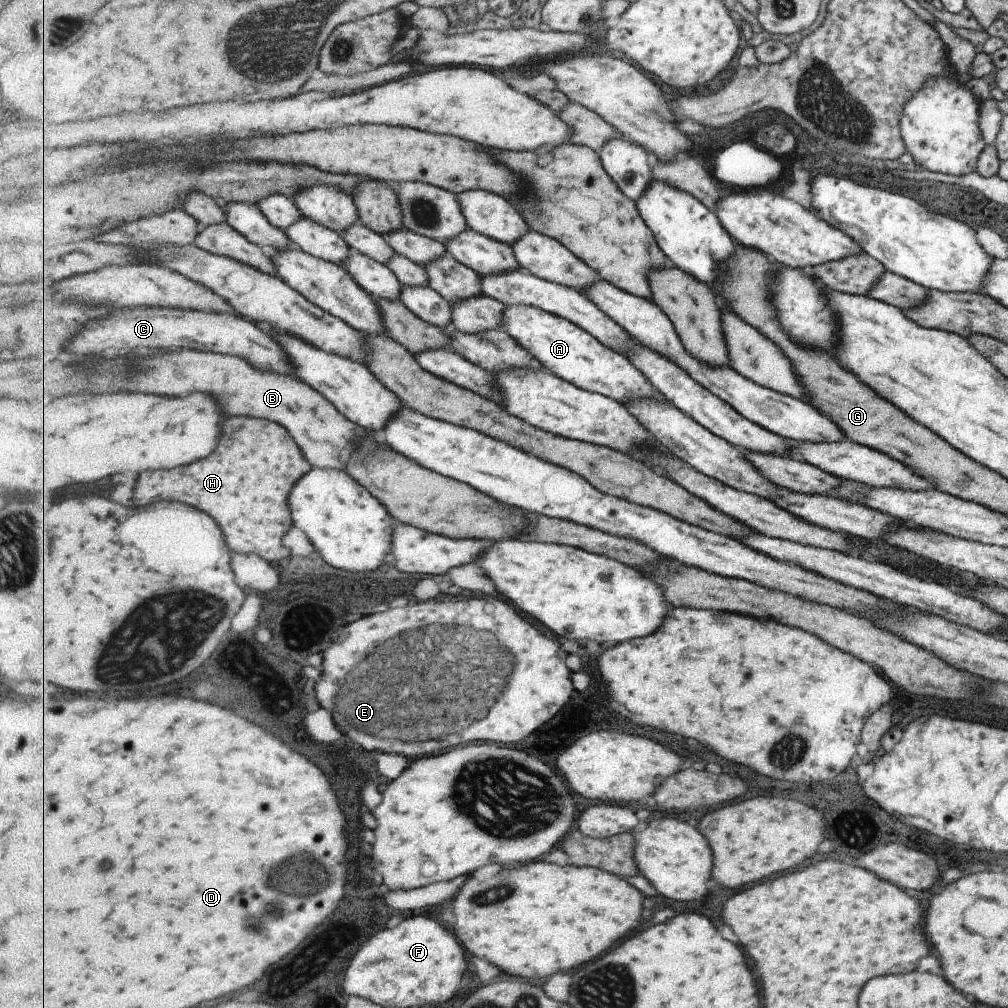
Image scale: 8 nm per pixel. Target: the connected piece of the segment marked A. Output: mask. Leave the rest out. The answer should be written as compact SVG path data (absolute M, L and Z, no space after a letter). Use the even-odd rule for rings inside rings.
M509 305L503 312L502 329L552 374L575 386L613 398L621 404L641 398L661 400L663 394L627 358L602 344L572 321L532 305Z

